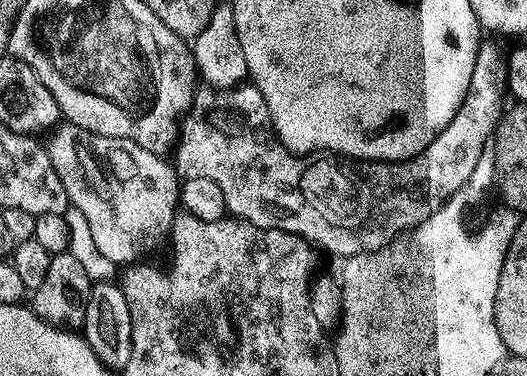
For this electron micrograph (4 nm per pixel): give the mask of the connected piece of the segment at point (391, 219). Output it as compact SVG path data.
M488 40L481 41L480 51L474 60L474 72L470 75L470 86L466 88L466 96L462 100L458 112L454 112L454 120L450 120L450 124L446 124L446 128L442 128L442 132L438 132L438 136L434 136L434 140L425 150L418 152L418 156L414 156L408 162L353 164L351 161L327 152L292 154L288 151L287 148L280 143L280 139L276 136L276 131L272 128L270 112L266 108L266 100L262 100L262 92L258 92L256 86L241 84L232 90L215 90L213 86L204 84L193 93L192 105L186 115L186 121L182 126L182 137L179 139L178 145L174 150L174 155L176 154L174 170L175 173L180 176L187 176L189 178L203 176L206 180L214 180L214 184L218 184L218 188L222 188L222 196L226 196L228 214L233 218L246 220L258 228L285 230L291 234L297 234L299 238L304 238L307 242L313 243L317 247L325 246L330 253L340 254L339 256L351 256L353 254L362 254L373 250L383 250L388 243L395 242L398 236L403 235L405 232L412 231L415 226L426 221L426 219L428 219L428 217L431 216L431 214L434 213L451 194L457 194L458 191L463 188L466 184L466 180L470 180L470 172L474 172L474 164L478 164L478 156L486 149L486 143L493 137L498 119L505 109L504 90L506 94L509 86L510 71L506 61L505 51L500 51L494 43L488 42Z

